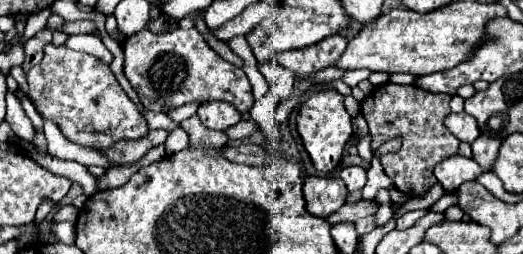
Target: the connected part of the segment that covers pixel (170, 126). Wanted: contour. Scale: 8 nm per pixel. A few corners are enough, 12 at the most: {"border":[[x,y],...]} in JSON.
{"border":[[144,108],[150,130],[171,131],[178,126],[164,112]]}

